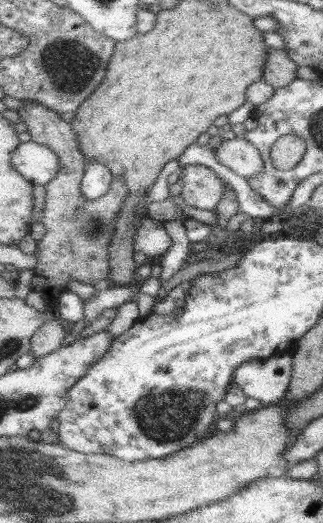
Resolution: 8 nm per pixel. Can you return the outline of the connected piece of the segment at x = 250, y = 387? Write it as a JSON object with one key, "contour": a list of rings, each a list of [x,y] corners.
{"contour":[[[277,355],[255,359],[242,364],[234,382],[251,398],[261,399],[264,405],[282,402],[294,379],[295,355]]]}

